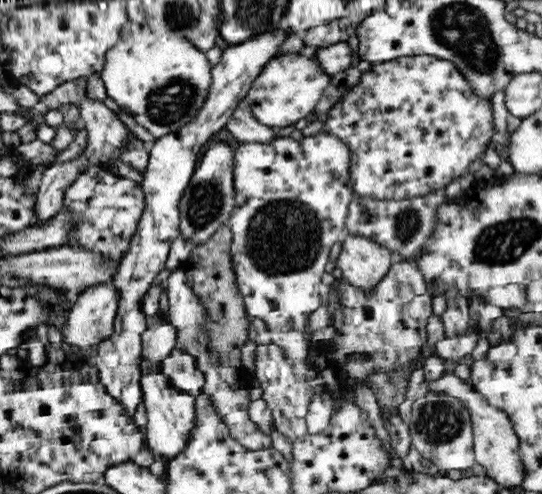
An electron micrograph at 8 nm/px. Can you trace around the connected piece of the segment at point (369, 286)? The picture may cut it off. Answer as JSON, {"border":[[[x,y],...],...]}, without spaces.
{"border":[[[350,234],[342,243],[337,268],[352,286],[371,293],[394,263],[394,254],[368,237]]]}

